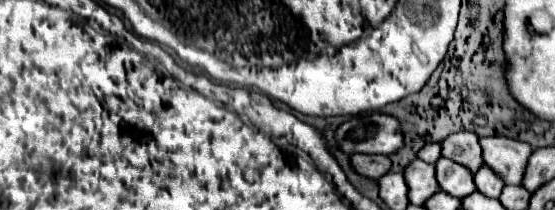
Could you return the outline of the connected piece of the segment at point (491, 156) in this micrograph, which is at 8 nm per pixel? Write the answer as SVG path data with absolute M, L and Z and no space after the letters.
M507 136L481 138L483 158L489 168L493 168L505 184L521 184L533 146Z

